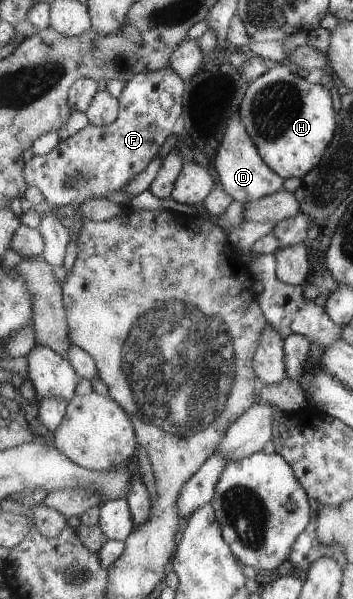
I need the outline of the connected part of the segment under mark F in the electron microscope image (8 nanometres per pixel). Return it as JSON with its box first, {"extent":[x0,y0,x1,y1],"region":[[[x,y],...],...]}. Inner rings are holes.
{"extent":[24,67,186,207],"region":[[[171,67],[136,74],[119,98],[119,118],[105,126],[88,124],[47,154],[33,156],[24,170],[28,185],[37,187],[45,200],[57,207],[75,202],[79,207],[87,199],[124,190],[159,156],[165,140],[176,132],[173,126],[184,114],[185,91],[186,80]]]}

